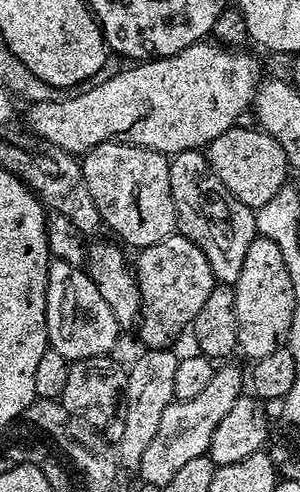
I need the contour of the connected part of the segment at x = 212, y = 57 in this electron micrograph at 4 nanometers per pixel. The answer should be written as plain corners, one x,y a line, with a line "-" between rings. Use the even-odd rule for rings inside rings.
211,40
195,42
168,58
151,58
131,64
135,66
128,70
120,69
107,76
111,78
104,82
96,81
75,92
80,94
75,94
72,98
60,97
54,102
32,102
26,125
30,133
38,138
44,138
49,144
60,146
62,150
76,156
86,154
97,144
116,140
125,141
131,146
143,146
147,150
155,150
168,156
186,150
206,148
213,140
217,140
217,136
221,136
221,132
236,125
242,119
239,117
246,110
248,113
249,107
254,103
255,90
261,81
259,62
253,55
242,54
243,52
242,49
228,48

